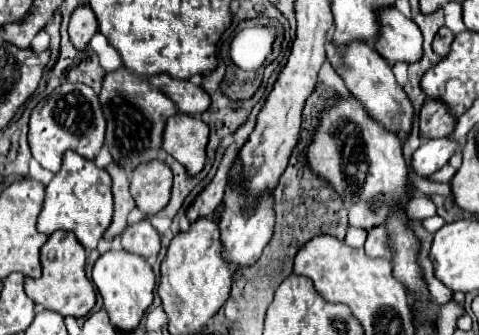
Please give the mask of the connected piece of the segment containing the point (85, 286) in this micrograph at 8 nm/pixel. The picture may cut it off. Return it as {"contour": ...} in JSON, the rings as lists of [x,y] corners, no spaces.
{"contour":[[[53,232],[41,248],[43,276],[25,280],[25,294],[35,302],[35,312],[52,310],[61,316],[83,318],[95,306],[95,290],[85,278],[85,248],[77,242],[73,232]]]}

